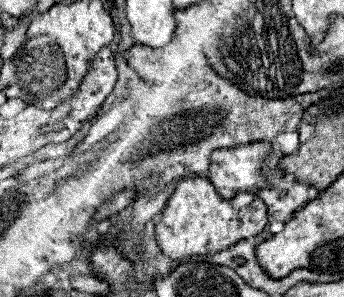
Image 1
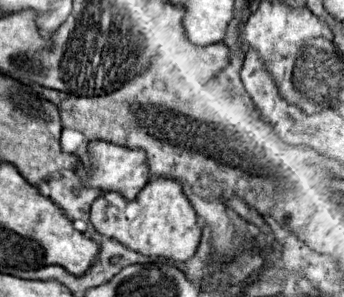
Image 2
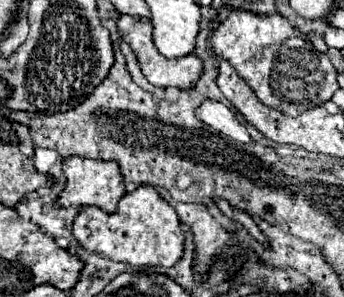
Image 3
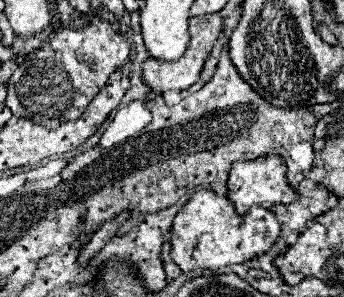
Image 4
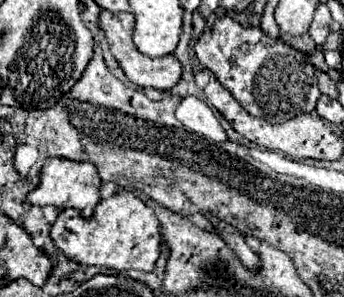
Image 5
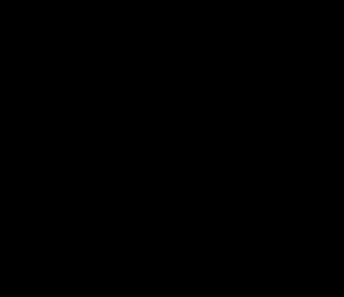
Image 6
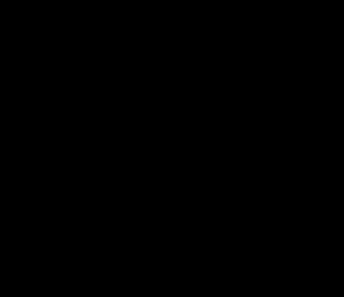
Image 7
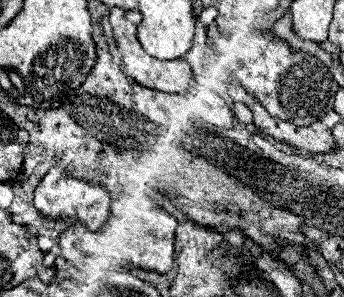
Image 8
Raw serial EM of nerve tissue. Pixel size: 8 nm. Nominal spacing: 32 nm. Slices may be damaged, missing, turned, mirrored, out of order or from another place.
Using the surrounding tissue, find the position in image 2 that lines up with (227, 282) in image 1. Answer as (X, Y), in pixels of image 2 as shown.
(127, 282)

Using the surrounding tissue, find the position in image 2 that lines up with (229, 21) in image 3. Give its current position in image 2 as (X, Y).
(260, 14)

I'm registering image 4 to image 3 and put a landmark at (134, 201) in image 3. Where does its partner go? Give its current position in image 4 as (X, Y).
(216, 202)

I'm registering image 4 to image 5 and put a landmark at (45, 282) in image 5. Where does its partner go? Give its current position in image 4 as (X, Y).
(286, 280)

